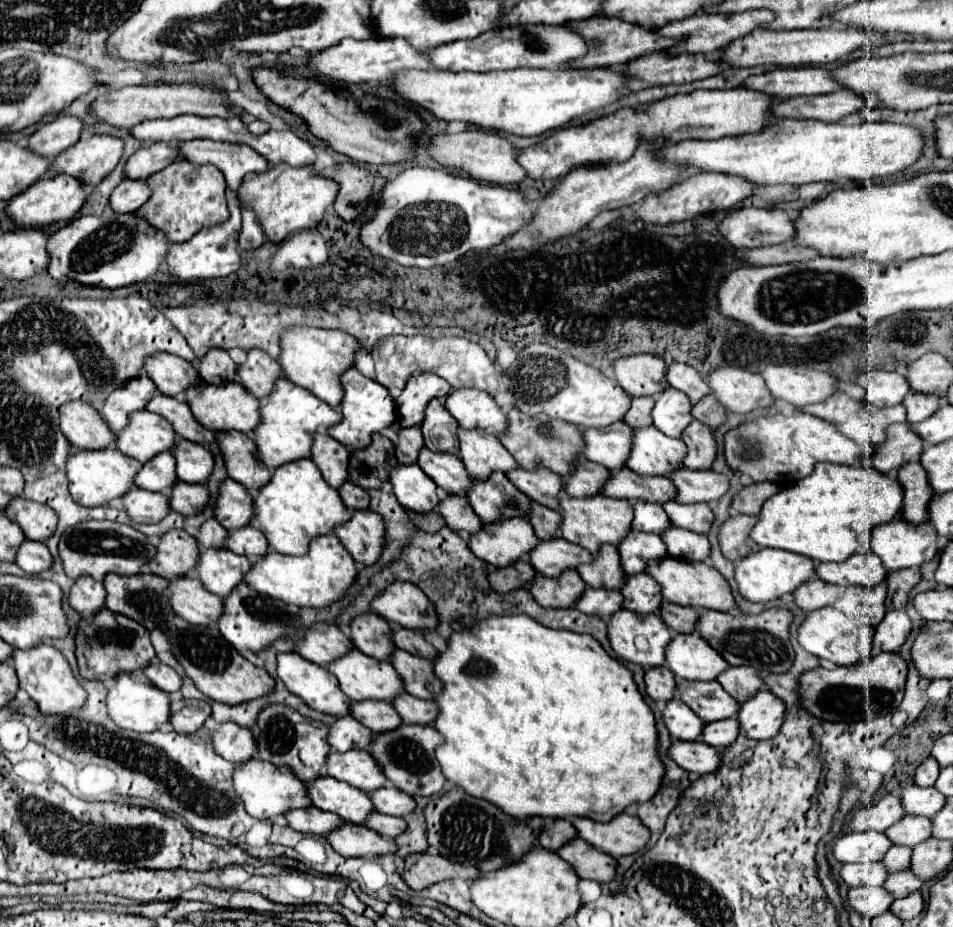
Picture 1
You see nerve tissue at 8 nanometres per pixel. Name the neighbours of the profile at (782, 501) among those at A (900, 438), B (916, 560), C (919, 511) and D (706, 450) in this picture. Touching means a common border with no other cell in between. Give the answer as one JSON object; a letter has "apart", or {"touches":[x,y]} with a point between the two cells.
{"A":{"touches":[876,470]},"B":{"touches":[871,530]},"C":{"touches":[902,494]},"D":"apart"}

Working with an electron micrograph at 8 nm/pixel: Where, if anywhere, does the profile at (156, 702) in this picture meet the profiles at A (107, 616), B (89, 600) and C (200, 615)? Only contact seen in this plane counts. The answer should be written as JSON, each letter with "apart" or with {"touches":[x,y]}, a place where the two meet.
{"A":{"touches":[124,670]},"B":"apart","C":"apart"}

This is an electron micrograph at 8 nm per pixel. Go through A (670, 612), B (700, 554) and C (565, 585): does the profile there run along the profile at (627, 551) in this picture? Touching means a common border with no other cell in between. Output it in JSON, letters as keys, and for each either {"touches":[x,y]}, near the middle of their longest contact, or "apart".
{"A":"apart","B":{"touches":[662,544]},"C":"apart"}

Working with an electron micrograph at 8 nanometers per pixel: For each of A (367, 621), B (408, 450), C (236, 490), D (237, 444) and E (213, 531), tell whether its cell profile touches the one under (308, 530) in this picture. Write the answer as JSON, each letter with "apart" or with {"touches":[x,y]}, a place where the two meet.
{"A":"apart","B":"apart","C":{"touches":[251,508]},"D":{"touches":[264,483]},"E":"apart"}

